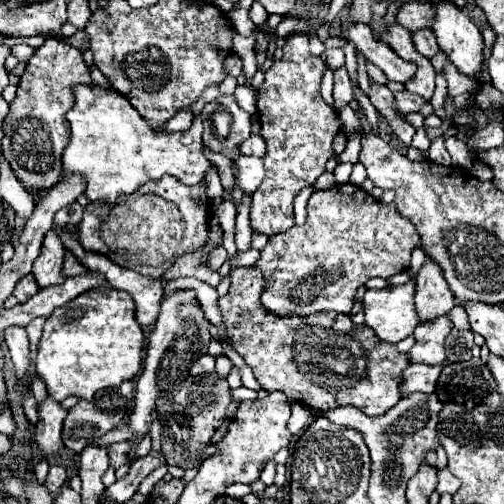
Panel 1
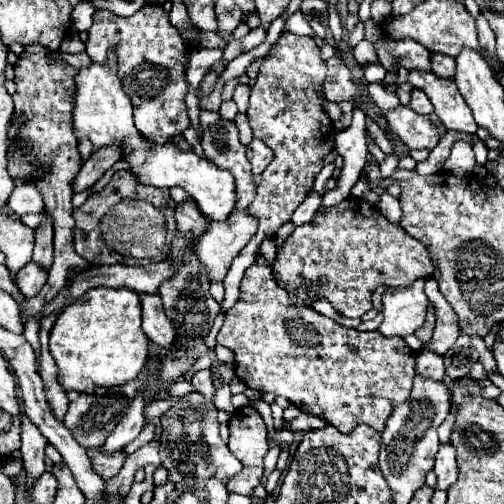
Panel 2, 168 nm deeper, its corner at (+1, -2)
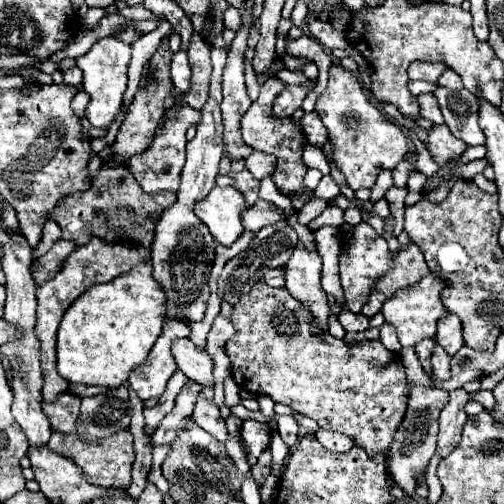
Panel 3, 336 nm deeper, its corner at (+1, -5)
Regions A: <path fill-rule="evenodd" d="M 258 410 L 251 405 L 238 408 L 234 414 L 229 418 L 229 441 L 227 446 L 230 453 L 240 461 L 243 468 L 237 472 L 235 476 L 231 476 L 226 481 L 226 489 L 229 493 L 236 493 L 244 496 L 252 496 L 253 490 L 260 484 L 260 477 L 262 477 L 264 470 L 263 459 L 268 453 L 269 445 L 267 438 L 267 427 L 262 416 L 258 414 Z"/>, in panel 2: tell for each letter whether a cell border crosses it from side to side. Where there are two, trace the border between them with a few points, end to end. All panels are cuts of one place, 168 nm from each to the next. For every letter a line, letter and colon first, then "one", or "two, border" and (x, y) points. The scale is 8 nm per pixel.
A: one

